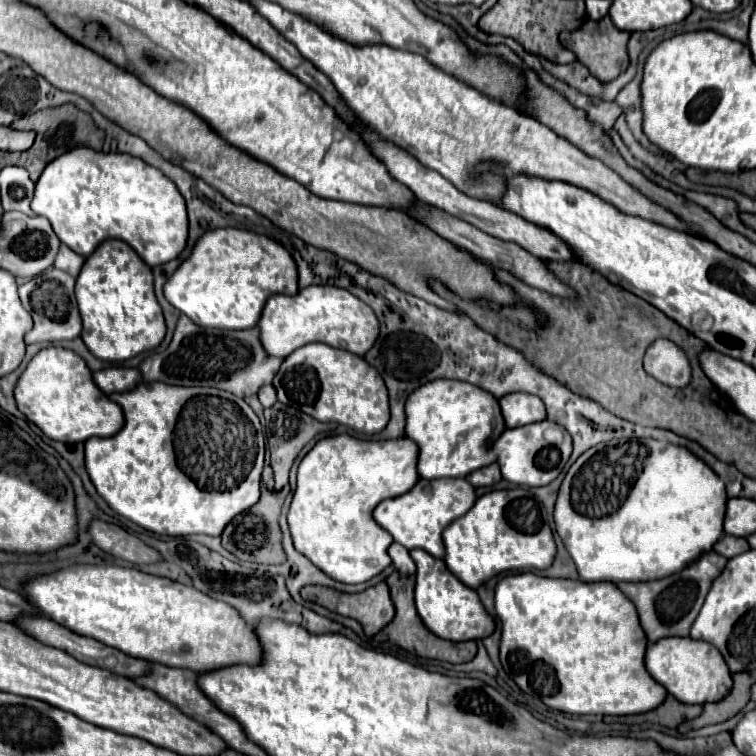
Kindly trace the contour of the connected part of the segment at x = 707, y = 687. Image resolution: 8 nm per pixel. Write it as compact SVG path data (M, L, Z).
M665 638L647 646L645 652L647 672L667 688L671 696L685 704L707 704L719 702L729 694L731 688L731 672L721 658L719 650L709 642L693 640L693 638Z

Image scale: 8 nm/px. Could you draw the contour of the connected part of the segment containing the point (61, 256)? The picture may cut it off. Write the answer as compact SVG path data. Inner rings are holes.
M61 244L59 254L57 254L57 258L55 258L55 268L65 270L65 272L69 272L73 278L77 278L77 274L79 274L79 270L81 270L83 262L85 262L83 256L75 254L75 252L69 250L65 244Z

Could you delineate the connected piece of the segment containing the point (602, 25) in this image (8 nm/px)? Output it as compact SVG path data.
M605 16L605 18L597 20L597 22L595 20L587 20L581 28L577 28L573 32L563 32L559 38L561 38L561 44L567 50L571 50L577 56L577 60L581 64L585 64L589 68L589 72L601 82L615 80L629 66L629 56L627 56L629 32L617 30L609 16Z

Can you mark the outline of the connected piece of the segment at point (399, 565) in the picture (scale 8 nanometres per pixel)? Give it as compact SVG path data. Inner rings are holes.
M391 544L389 546L389 556L391 556L391 560L393 560L393 566L395 566L395 570L403 576L411 576L411 574L415 574L415 562L411 560L411 556L409 556L409 552L401 546L401 544Z

